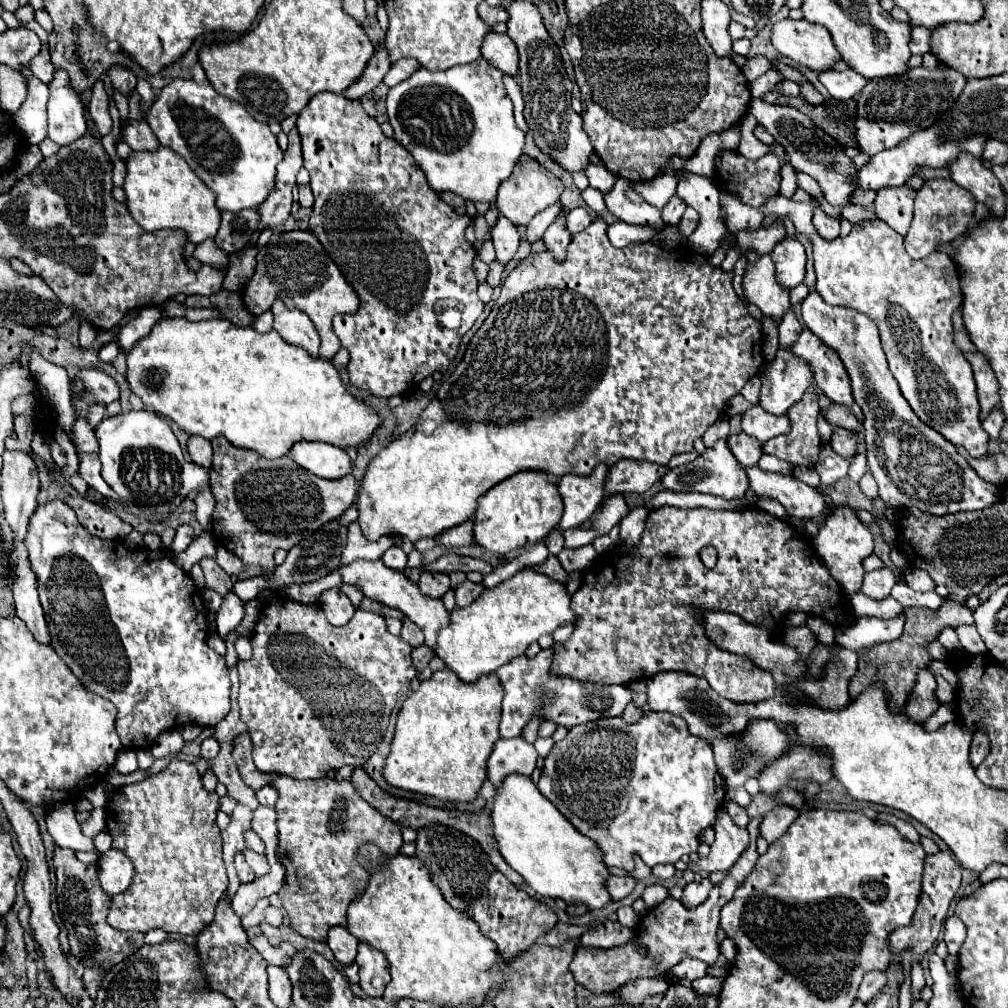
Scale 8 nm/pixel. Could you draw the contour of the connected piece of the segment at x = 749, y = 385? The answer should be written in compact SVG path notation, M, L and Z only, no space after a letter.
M758 376L750 378L750 380L746 382L746 386L742 388L740 394L742 394L750 404L758 404L758 400L760 400L760 378L758 378Z

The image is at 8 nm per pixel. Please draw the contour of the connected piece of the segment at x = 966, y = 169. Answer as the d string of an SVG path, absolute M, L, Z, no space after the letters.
M960 154L960 158L956 158L956 162L950 162L946 168L950 170L950 178L958 186L972 192L978 202L984 202L992 210L992 214L1004 214L1004 190L992 170L980 164L980 158Z

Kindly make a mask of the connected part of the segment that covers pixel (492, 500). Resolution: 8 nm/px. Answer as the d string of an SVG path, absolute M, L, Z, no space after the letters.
M514 474L494 486L478 500L478 508L474 514L476 532L474 538L480 546L496 554L508 554L512 550L532 546L548 536L550 530L556 528L560 522L560 510L564 510L564 502L560 502L560 492L556 484L548 478L548 474Z

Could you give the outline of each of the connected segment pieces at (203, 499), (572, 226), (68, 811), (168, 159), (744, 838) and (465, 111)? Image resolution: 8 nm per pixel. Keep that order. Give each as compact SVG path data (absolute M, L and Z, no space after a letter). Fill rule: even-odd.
M210 490L200 492L194 502L196 502L196 518L202 524L202 528L208 530L210 528L210 516L212 516L212 510L214 510L214 498L212 498Z
M574 208L574 210L570 210L568 216L566 216L566 228L570 230L570 234L582 232L590 222L592 222L592 220L590 220L586 208Z
M70 802L56 804L48 808L46 812L46 824L48 824L48 834L54 838L56 846L60 848L70 848L70 850L84 850L84 852L94 852L100 858L100 852L94 846L92 838L86 838L80 830L80 824L76 822L74 806Z
M160 146L154 152L130 152L124 160L124 196L132 218L148 232L162 228L182 228L188 240L200 244L206 238L214 238L220 226L220 210L214 204L214 194L192 174L192 168L174 150Z
M724 810L718 812L714 832L716 832L716 840L710 846L710 854L706 858L690 862L688 870L708 872L708 874L718 872L718 870L728 872L736 864L740 854L748 848L748 842L750 842L748 830L738 828Z
M478 58L478 62L472 62L472 64L466 64L466 66L452 66L448 70L428 70L426 66L420 66L410 78L406 78L404 82L392 86L388 90L388 96L386 96L386 110L388 110L388 122L392 124L394 128L394 140L398 144L402 144L416 160L416 164L422 168L422 172L426 174L426 180L428 184L436 190L436 192L454 192L458 196L462 196L464 200L472 200L472 202L488 202L488 204L494 204L496 202L496 192L498 192L498 186L502 180L508 178L508 174L512 174L512 168L514 164L518 162L520 154L522 154L522 148L524 148L524 132L516 128L514 124L514 114L512 114L512 100L508 98L506 94L506 88L504 88L504 82L502 82L504 74L500 70L496 70L492 64L488 64L484 58ZM424 122L430 124L430 138L424 136Z

